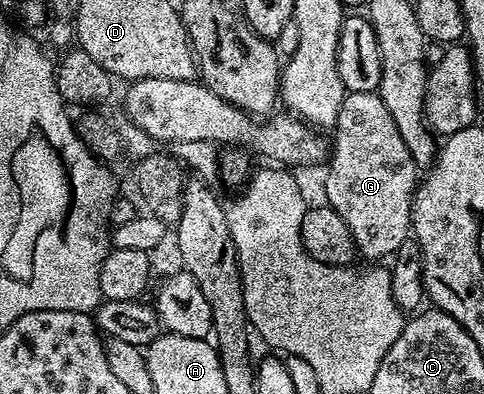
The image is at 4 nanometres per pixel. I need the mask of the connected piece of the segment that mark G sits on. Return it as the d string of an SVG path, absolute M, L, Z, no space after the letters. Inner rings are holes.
M345 92L334 126L335 133L336 138L333 136L330 141L330 164L327 166L328 178L324 181L323 200L345 220L353 235L357 254L361 258L364 256L368 263L383 262L380 261L383 257L384 260L391 258L398 247L409 240L412 231L412 199L416 195L418 184L418 166L414 163L406 143L402 143L398 126L394 124L390 111L386 111L386 103L382 103L379 92Z

